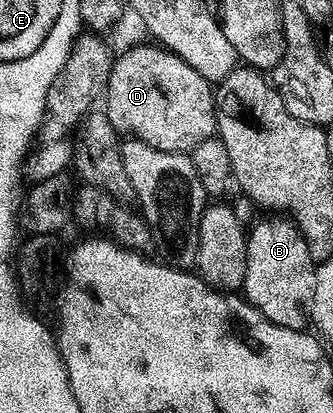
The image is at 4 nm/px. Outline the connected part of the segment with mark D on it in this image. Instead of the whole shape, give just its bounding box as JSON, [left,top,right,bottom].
[102,43,216,153]

